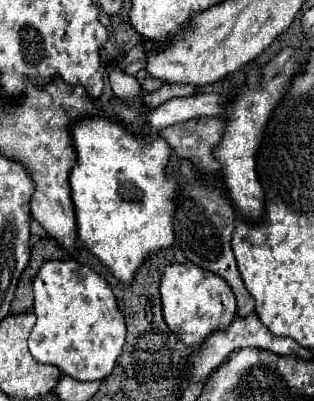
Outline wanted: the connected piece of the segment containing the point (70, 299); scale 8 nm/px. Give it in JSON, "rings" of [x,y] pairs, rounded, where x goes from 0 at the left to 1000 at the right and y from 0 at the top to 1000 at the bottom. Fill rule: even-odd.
{"rings":[[[153,648],[102,713],[121,793],[89,848],[102,893],[127,908],[185,913],[191,928],[255,953],[350,938],[401,848],[401,813],[344,703],[242,648]]]}

